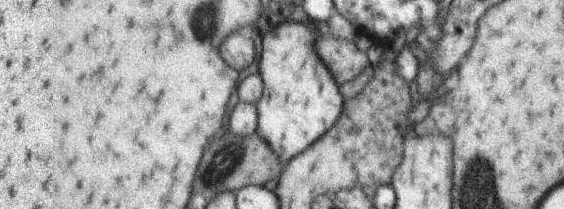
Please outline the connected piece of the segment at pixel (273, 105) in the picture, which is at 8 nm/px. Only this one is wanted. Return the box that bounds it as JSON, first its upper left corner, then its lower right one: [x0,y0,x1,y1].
[257,18,345,162]

